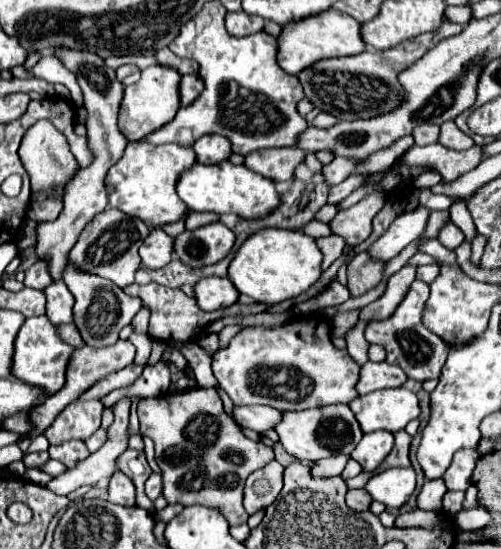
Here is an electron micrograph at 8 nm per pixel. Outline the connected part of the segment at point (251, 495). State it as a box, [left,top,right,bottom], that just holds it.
[244,460,284,514]

